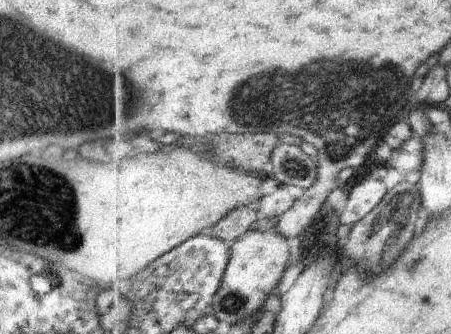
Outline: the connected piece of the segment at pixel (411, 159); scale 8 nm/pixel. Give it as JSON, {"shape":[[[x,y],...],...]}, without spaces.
{"shape":[[[420,137],[404,142],[400,150],[393,150],[391,157],[385,161],[386,168],[395,178],[400,178],[410,172],[421,172],[426,160],[426,150]]]}

